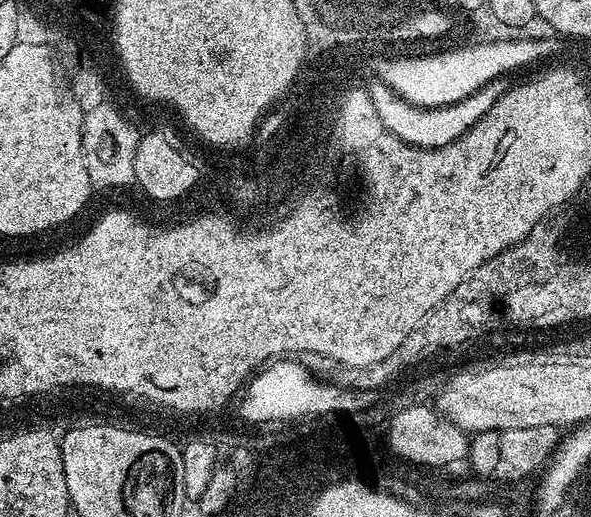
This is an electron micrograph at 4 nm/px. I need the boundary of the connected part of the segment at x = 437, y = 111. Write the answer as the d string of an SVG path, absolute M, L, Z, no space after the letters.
M370 77L369 82L365 84L368 95L371 96L371 102L375 106L375 110L379 114L379 118L383 121L384 126L395 136L399 136L405 143L419 147L441 147L447 143L454 142L459 136L463 135L474 126L486 114L498 100L505 94L509 88L508 83L502 77L489 81L481 89L477 89L471 96L465 97L461 101L452 102L447 106L417 106L411 104L406 98L399 96L395 91L386 84L382 78Z

